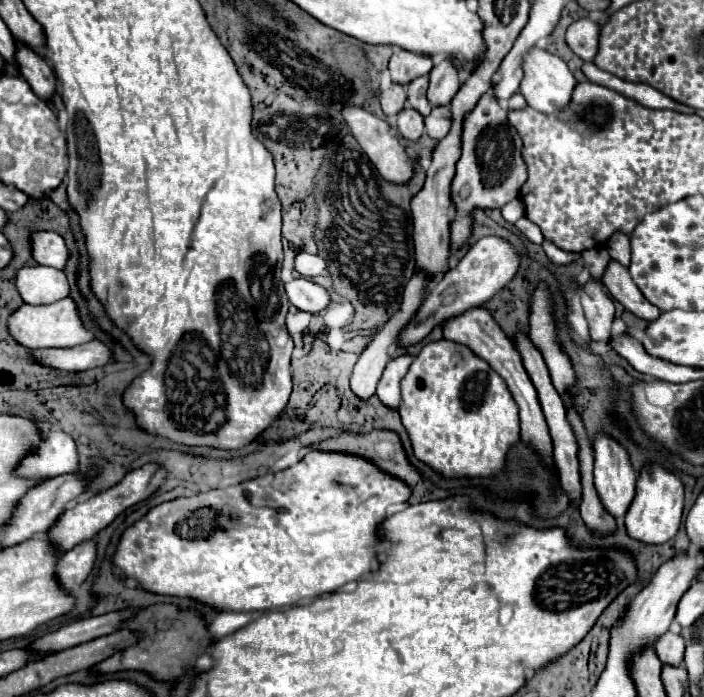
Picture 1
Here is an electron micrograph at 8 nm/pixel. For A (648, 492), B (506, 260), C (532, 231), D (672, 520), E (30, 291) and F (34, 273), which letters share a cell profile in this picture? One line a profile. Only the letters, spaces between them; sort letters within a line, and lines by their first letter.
A D
B
C
E F

